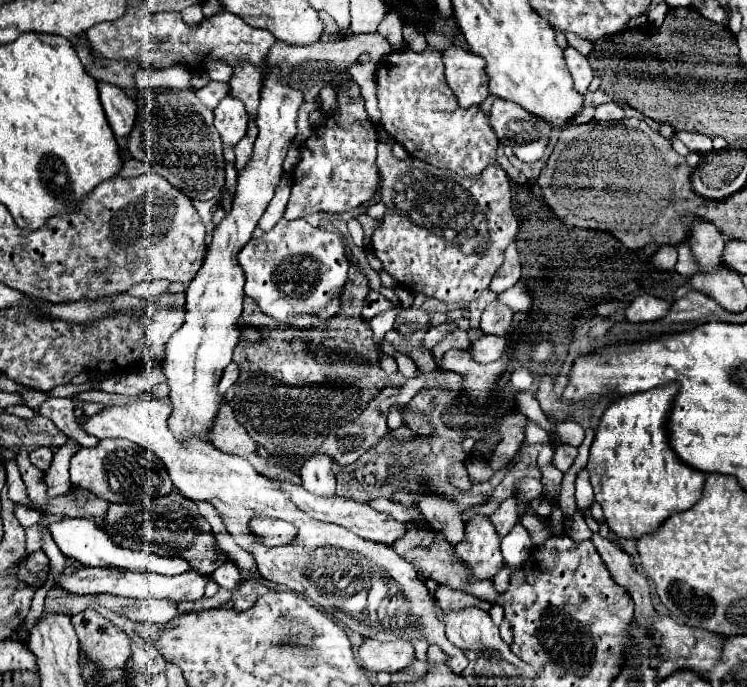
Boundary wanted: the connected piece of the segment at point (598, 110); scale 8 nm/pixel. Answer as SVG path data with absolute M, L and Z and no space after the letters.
M615 102L595 106L595 120L619 120L623 118L623 110Z

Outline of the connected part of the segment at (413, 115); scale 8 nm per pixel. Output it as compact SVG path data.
M427 46L423 52L409 48L391 52L377 66L377 100L381 126L413 158L437 168L453 170L465 178L477 178L481 170L495 162L499 140L481 106L461 108L457 96L445 82L441 50Z

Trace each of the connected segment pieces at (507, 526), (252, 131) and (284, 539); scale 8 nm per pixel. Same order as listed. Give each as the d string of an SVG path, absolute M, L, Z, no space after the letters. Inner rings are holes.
M509 496L501 502L501 506L497 508L497 512L491 516L491 522L495 526L495 530L505 536L509 534L509 530L517 524L519 520L519 514L517 514L517 498L515 496Z
M249 116L249 128L245 138L235 146L235 168L237 172L241 172L241 168L245 168L245 164L251 160L253 156L253 146L255 146L255 138L257 138L257 126L253 116Z
M253 518L251 520L251 532L257 534L267 546L281 546L295 538L297 530L281 520L275 518Z

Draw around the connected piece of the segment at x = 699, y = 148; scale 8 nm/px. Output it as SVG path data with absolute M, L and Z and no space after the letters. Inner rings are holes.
M677 132L677 138L691 150L697 154L705 154L705 152L713 152L713 140L705 134L697 134L697 132Z

